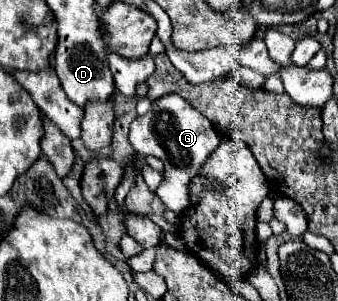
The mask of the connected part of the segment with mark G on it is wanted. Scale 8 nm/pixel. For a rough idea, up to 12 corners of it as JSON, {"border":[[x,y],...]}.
{"border":[[166,94],[130,124],[138,156],[164,162],[156,190],[182,214],[186,188],[218,146],[216,128]]}

